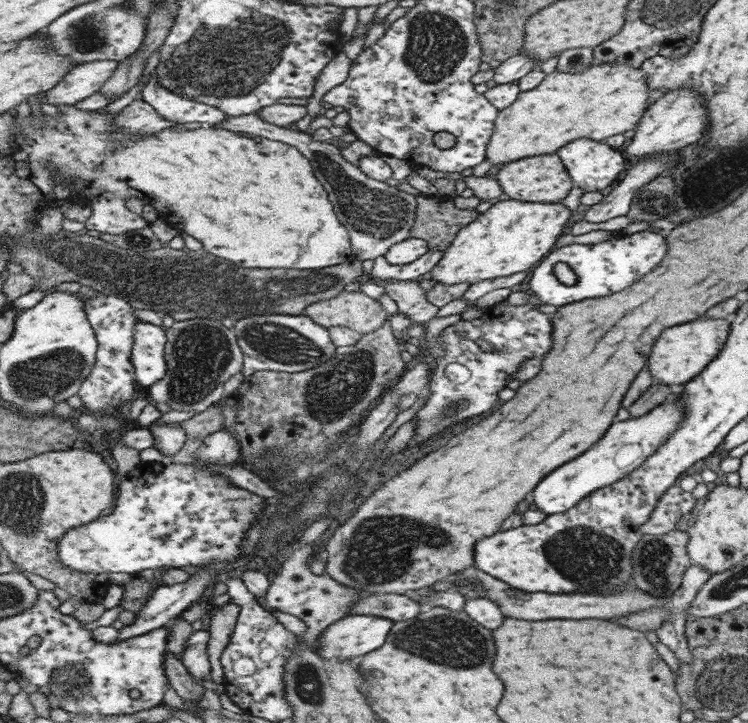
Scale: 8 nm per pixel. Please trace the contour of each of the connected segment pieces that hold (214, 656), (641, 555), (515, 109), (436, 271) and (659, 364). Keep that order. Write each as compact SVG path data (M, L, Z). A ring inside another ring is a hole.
M230 603L218 608L212 615L208 632L210 633L209 656L212 661L211 678L215 684L224 684L225 675L221 656L235 633L241 605Z
M681 527L661 535L641 536L641 540L631 550L632 583L640 592L653 597L661 597L663 594L673 594L680 587L684 573L690 568L686 544L689 537Z
M596 62L581 74L553 71L534 90L522 92L512 107L500 111L486 160L501 166L535 156L558 154L579 138L597 143L634 130L643 116L648 86L641 68Z
M504 197L457 233L451 248L445 251L443 259L431 269L427 277L434 284L439 282L445 286L459 282L472 285L531 270L551 253L551 248L563 234L563 224L567 224L571 218L571 212L561 202L532 203Z
M701 316L697 320L665 328L657 342L653 344L653 350L647 360L647 369L654 382L682 385L699 373L719 353L727 337L731 320L732 316L726 318Z

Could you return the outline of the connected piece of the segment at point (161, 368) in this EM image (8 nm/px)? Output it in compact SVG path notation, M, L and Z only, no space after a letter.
M140 321L135 330L132 364L136 368L136 380L145 391L163 380L169 370L165 354L168 332L163 326Z

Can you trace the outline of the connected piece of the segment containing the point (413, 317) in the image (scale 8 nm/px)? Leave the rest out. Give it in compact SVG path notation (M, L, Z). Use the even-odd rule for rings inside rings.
M383 280L384 292L397 304L399 312L412 322L427 323L435 318L441 308L429 301L419 280Z

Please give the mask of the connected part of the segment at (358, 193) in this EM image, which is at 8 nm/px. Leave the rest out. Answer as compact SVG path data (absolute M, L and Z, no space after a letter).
M247 114L231 117L212 128L225 128L225 130L245 132L254 137L265 137L278 140L295 146L316 169L316 175L323 182L333 201L335 211L344 226L349 229L352 240L353 252L357 259L373 260L379 256L385 256L389 248L398 242L410 239L411 230L415 227L417 212L417 197L409 192L403 192L395 186L389 186L387 182L381 182L367 176L367 173L349 160L343 158L341 148L327 144L327 142L316 142L310 131L299 129L291 130L289 127L279 127L264 122L258 114Z

